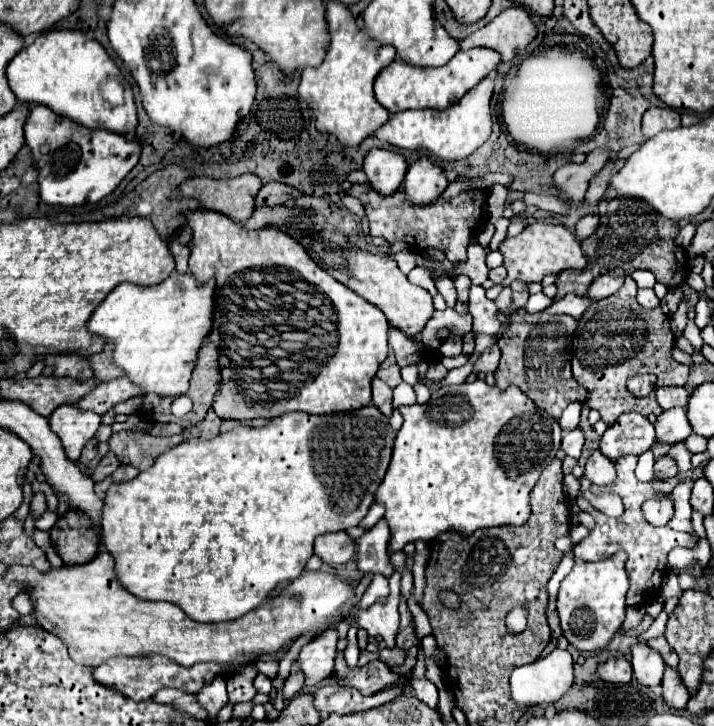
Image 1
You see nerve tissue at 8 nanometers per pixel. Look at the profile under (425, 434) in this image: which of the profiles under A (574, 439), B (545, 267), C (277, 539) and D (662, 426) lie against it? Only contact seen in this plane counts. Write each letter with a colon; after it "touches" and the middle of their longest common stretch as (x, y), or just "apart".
A: touches (561, 439)
B: apart
C: touches (387, 469)
D: apart

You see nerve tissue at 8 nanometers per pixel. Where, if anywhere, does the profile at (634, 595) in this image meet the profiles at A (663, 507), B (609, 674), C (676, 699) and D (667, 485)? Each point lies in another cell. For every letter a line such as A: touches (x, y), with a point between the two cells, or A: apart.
A: touches (645, 517)
B: apart
C: apart
D: touches (657, 491)

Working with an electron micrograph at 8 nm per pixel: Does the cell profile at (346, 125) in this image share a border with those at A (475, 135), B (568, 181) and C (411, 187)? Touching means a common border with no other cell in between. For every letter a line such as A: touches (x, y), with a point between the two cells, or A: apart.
A: touches (382, 125)
B: apart
C: apart

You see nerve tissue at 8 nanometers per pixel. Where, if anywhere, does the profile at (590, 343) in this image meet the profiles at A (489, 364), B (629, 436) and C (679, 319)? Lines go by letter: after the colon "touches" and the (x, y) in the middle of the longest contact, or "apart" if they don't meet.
A: apart
B: touches (626, 412)
C: touches (672, 328)

